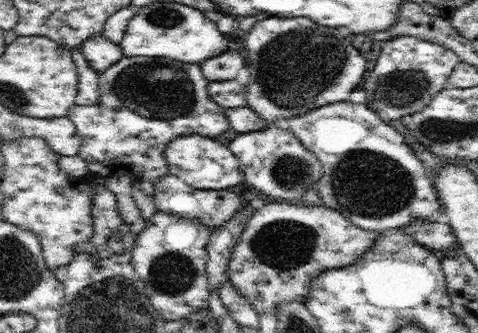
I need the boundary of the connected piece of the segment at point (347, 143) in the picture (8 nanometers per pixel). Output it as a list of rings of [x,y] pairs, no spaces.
[[[347,99],[336,101],[336,104],[327,104],[288,120],[288,129],[320,160],[323,174],[317,183],[317,194],[323,205],[342,213],[354,225],[386,234],[398,231],[399,227],[413,223],[415,219],[430,221],[435,216],[443,218],[443,205],[437,190],[424,164],[406,143],[403,132],[385,122],[367,105],[350,103]]]

